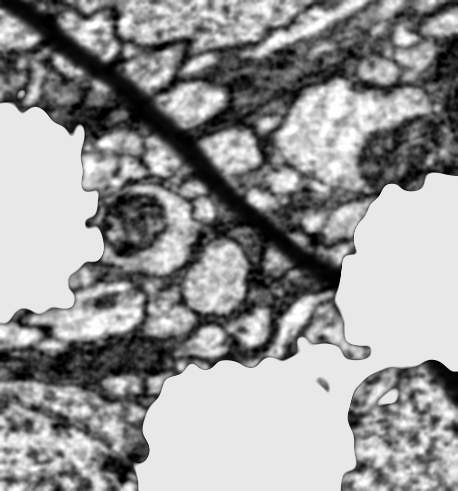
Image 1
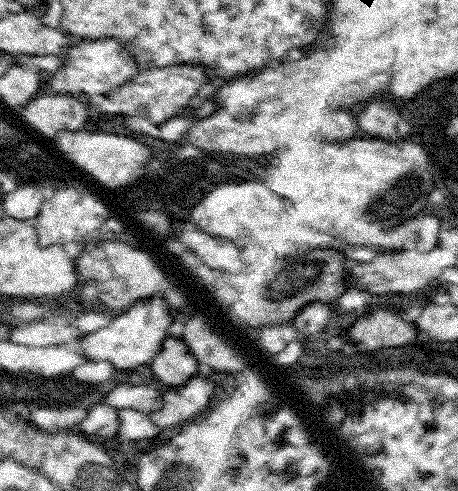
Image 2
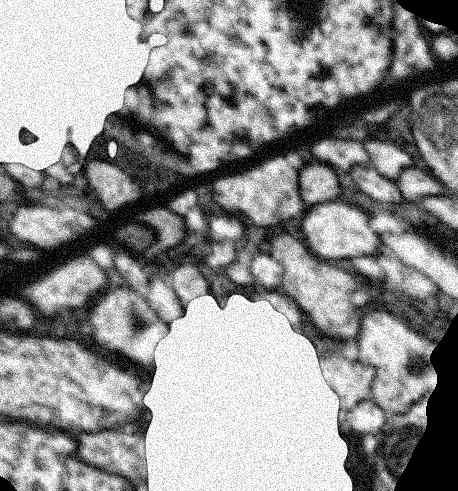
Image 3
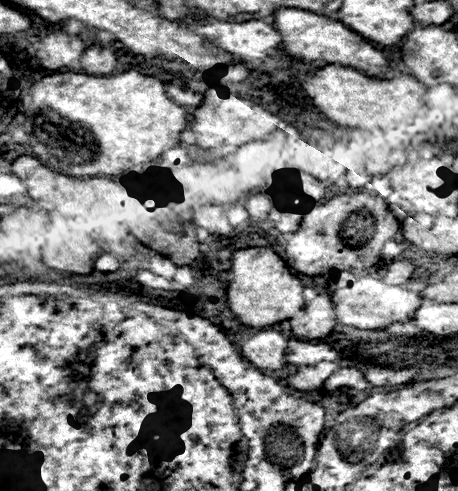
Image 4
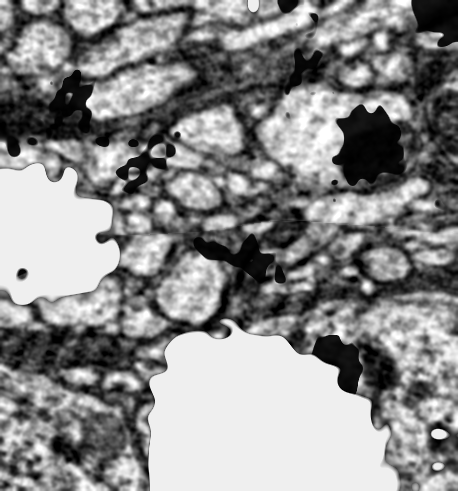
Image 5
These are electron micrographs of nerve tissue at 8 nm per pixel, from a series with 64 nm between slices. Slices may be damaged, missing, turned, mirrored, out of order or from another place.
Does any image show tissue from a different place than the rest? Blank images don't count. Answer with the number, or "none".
none

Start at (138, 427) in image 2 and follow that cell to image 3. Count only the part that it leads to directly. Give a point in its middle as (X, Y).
(388, 157)

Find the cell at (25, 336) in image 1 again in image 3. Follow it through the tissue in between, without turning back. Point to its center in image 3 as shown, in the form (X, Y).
(431, 262)

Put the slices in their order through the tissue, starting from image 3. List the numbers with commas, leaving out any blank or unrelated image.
3, 2, 4, 5, 1

